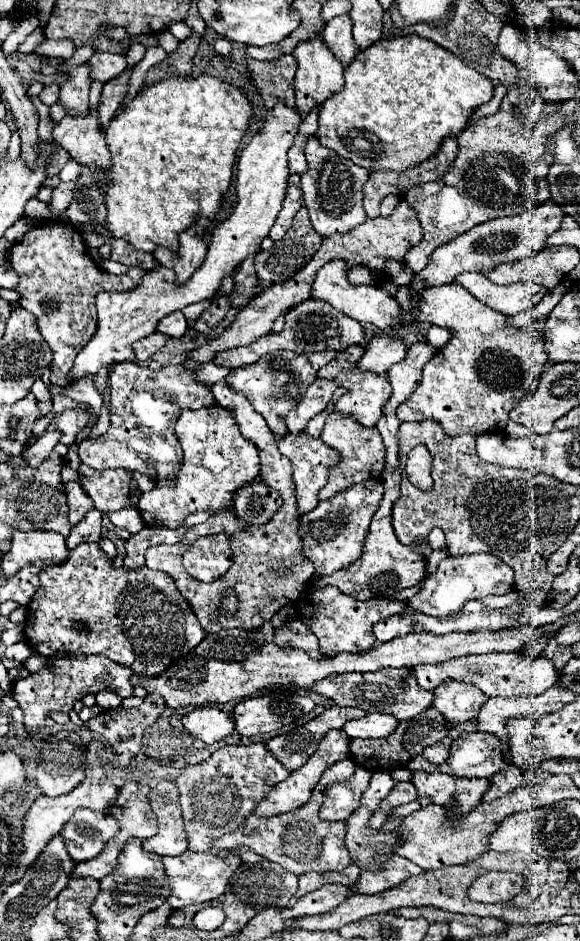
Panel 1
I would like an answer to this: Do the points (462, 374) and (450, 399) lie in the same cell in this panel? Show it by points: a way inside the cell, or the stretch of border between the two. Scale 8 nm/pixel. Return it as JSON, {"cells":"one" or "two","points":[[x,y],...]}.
{"cells":"one","points":[[463,390]]}

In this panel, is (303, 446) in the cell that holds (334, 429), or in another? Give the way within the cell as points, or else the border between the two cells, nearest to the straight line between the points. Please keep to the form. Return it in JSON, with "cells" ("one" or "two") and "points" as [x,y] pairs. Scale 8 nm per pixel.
{"cells":"two","points":[[319,500],[318,493],[322,487],[325,487],[330,467],[333,467],[338,462],[337,451],[334,448],[328,447],[320,438]]}

